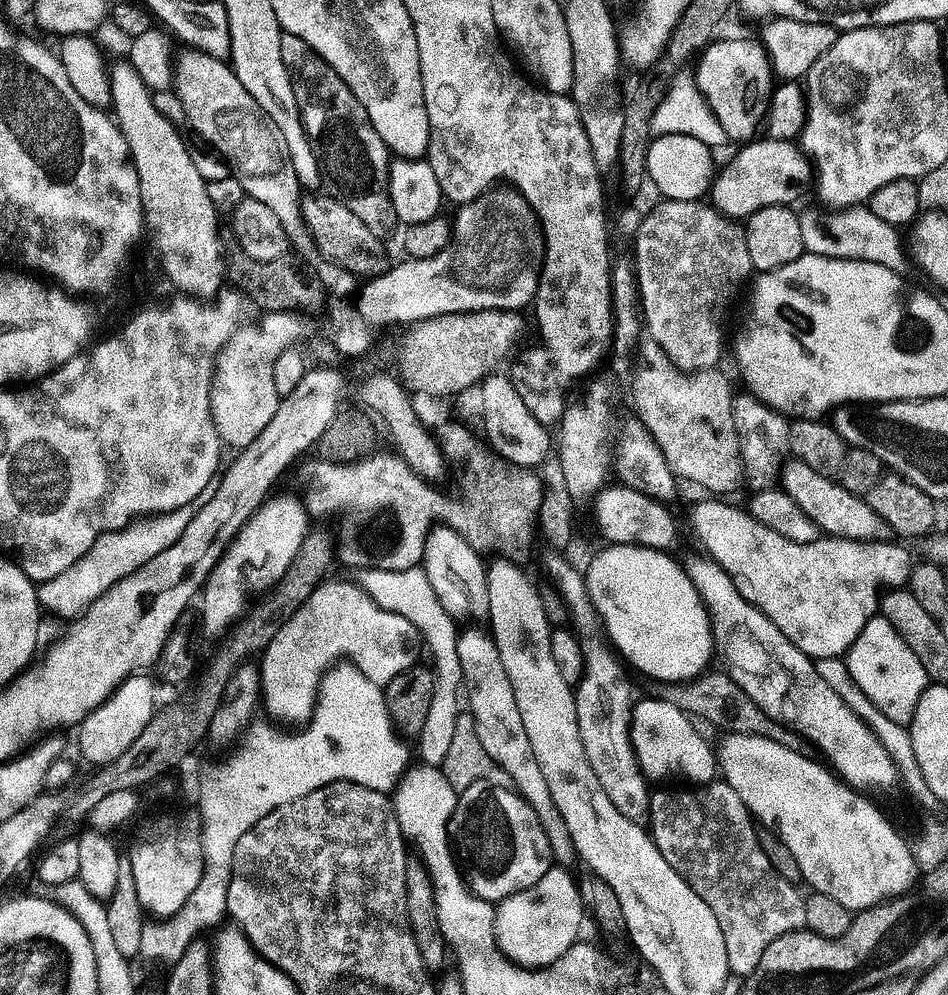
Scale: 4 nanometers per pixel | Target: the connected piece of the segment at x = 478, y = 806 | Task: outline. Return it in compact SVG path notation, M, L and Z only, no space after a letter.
M478 782L463 789L458 796L456 813L452 815L450 839L454 845L456 862L460 865L468 887L475 896L493 906L510 899L514 894L538 886L538 882L542 882L542 878L546 878L546 874L554 867L550 838L542 822L524 797L512 788L499 788L486 782Z

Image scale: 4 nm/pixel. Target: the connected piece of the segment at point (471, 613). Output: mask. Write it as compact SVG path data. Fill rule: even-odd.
M437 526L428 536L428 545L424 551L423 570L438 594L438 600L446 606L449 617L456 620L487 621L490 610L490 590L488 589L488 568L480 561L478 553L472 549L467 535L453 528Z

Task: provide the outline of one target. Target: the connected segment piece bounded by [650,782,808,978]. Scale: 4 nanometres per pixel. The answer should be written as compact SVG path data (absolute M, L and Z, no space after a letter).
M713 782L707 786L697 787L696 792L652 792L652 811L650 813L650 831L652 841L658 846L662 858L674 866L677 874L714 910L722 934L728 932L726 950L728 967L733 977L749 978L755 968L762 962L762 954L770 942L778 942L791 932L807 929L805 901L800 900L797 885L786 882L774 870L770 858L758 842L753 817L744 807L742 798L726 782Z

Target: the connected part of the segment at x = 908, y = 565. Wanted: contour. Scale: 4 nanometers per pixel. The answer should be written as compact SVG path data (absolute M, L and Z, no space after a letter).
M708 498L705 504L700 504L696 508L698 520L702 526L702 536L709 548L711 555L717 564L721 564L723 568L730 574L732 581L736 583L740 592L751 602L755 608L765 612L766 615L774 622L774 626L778 626L778 630L782 630L782 634L786 634L786 638L790 638L790 642L794 642L794 646L798 646L798 650L802 650L802 654L806 654L814 662L820 660L832 660L835 656L840 658L847 657L848 651L854 646L854 642L859 638L866 626L871 620L875 620L882 608L882 593L885 590L900 590L911 581L914 569L914 561L908 557L908 552L904 548L899 548L896 544L880 544L881 542L861 542L859 540L850 540L841 538L841 540L829 540L823 538L818 542L808 545L798 545L794 541L788 540L780 533L776 533L774 529L768 528L764 524L757 523L755 517L747 511L739 512L736 508L724 504L728 502L717 502L715 499Z

